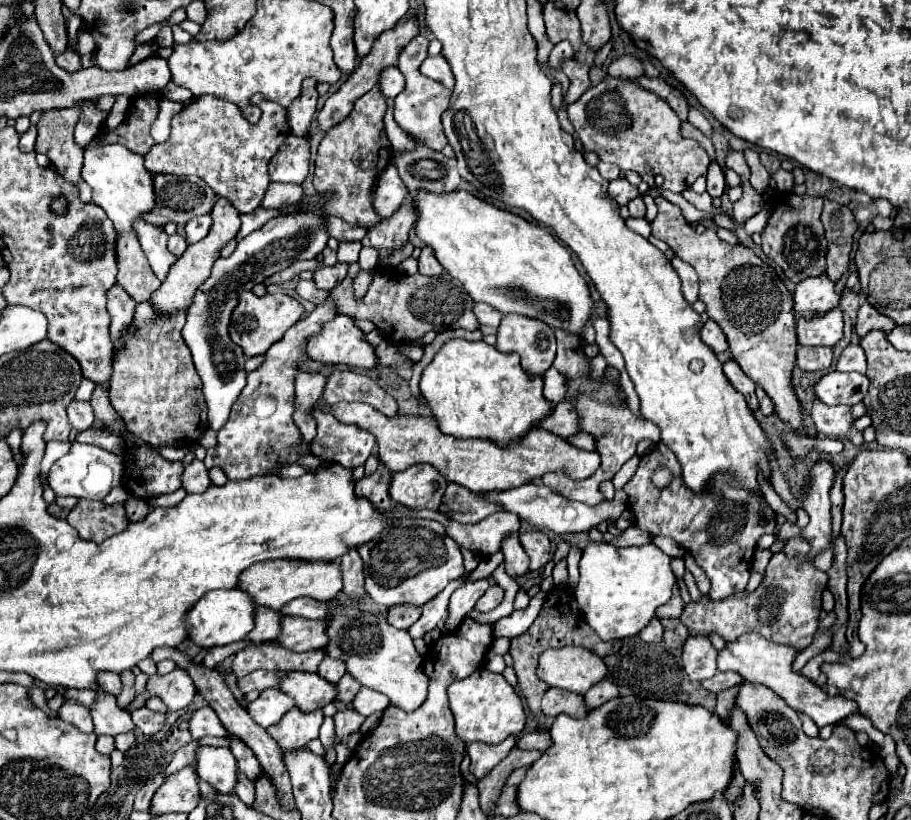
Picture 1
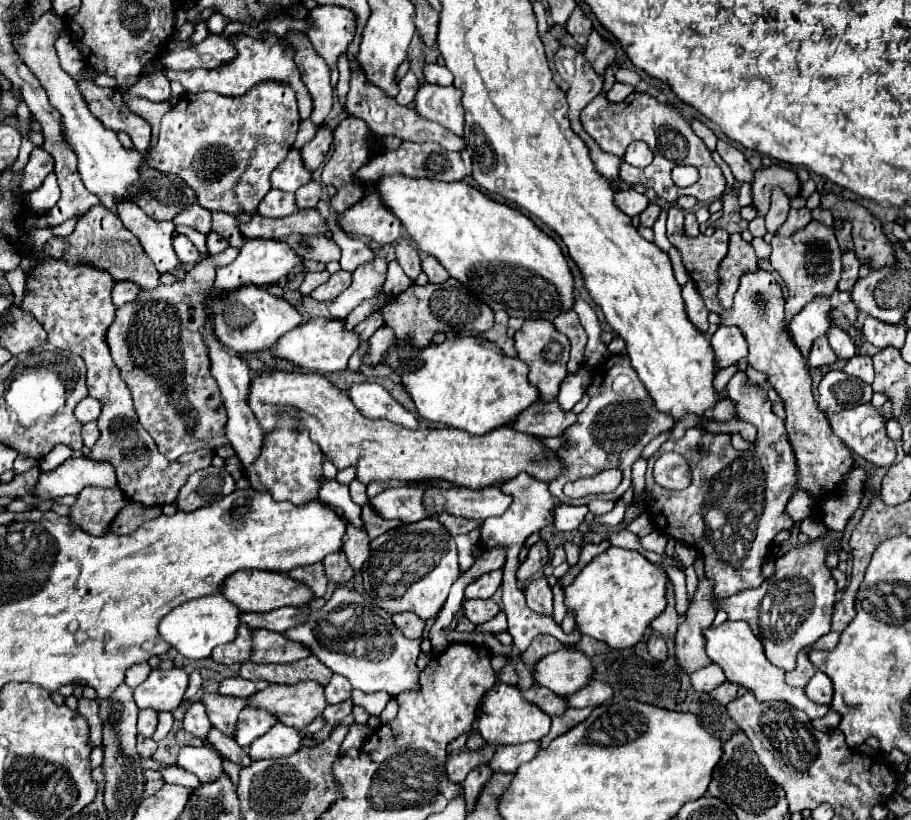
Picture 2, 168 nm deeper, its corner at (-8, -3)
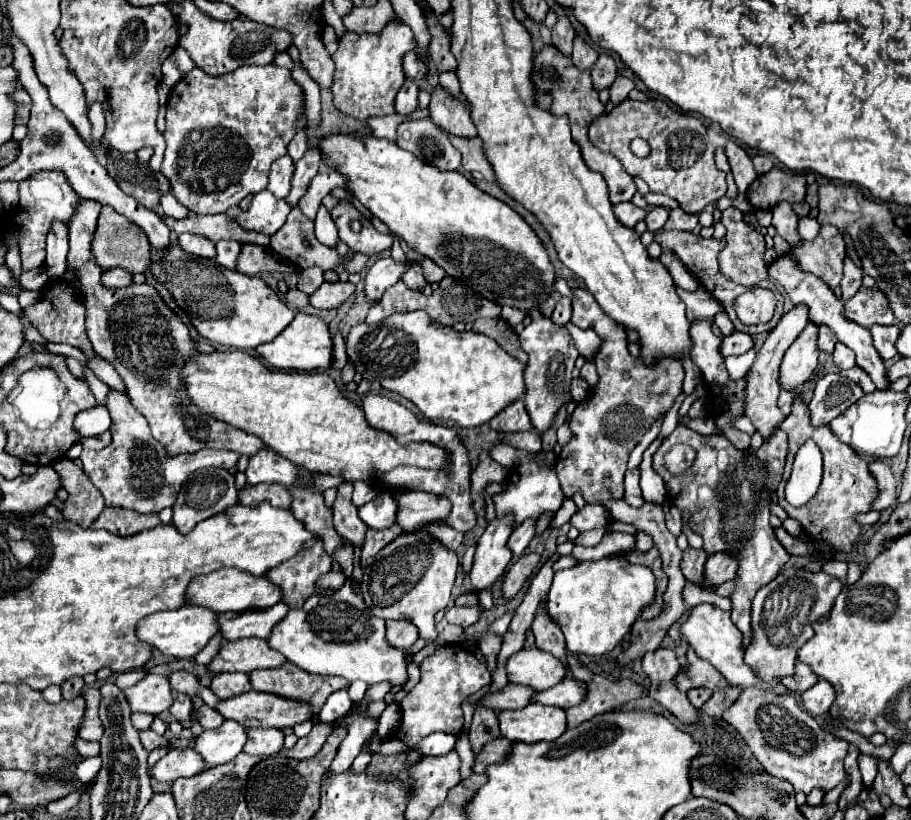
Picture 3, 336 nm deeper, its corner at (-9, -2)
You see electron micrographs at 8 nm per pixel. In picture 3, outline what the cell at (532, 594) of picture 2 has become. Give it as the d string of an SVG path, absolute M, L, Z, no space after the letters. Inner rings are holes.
M547 597L539 603L539 613L535 613L535 621L533 621L531 629L535 635L537 647L543 651L549 651L551 655L555 655L557 659L561 659L565 663L563 633L561 633L559 625L555 625L555 621L551 621L547 617Z

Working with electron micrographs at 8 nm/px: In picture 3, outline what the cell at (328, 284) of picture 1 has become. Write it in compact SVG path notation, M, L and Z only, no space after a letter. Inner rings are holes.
M337 281L337 283L323 283L313 295L311 305L317 309L335 309L345 299L349 299L355 291L355 285L349 281Z

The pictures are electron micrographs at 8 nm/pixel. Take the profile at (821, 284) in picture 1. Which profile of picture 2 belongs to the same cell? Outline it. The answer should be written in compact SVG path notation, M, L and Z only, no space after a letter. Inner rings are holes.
M814 298L814 302L810 302L800 314L792 318L788 328L790 338L804 358L808 358L812 342L828 332L830 328L830 322L826 318L828 312L830 312L830 298Z

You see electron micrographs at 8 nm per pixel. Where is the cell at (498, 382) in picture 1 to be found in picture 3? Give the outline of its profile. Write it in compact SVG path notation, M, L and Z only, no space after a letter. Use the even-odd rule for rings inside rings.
M395 313L379 325L355 325L347 335L347 355L355 371L361 371L365 379L379 381L385 389L399 393L413 401L427 419L453 421L459 427L479 427L489 423L507 405L517 401L525 393L525 365L511 357L497 341L473 331L453 331L451 327L437 325L427 313Z

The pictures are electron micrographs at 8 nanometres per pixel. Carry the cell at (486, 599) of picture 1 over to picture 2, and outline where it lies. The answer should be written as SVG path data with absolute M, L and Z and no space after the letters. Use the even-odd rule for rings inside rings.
M464 600L462 612L472 624L482 624L498 614L498 604L492 600Z

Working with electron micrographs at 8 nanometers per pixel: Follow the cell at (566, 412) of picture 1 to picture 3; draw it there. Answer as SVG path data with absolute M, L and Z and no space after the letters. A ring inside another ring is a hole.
M517 399L513 405L503 409L503 413L493 417L489 421L489 425L499 433L517 433L517 431L531 431L533 429L523 399Z

